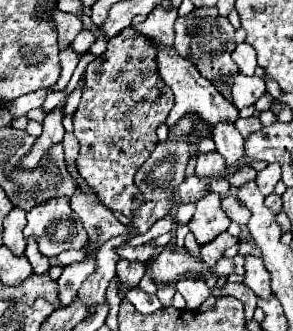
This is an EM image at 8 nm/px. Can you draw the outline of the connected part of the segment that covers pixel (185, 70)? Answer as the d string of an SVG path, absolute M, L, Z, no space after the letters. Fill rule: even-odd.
M158 45L158 71L160 71L160 77L166 81L166 85L174 91L174 97L176 97L176 105L172 107L168 119L166 119L166 125L172 129L174 123L178 123L178 119L188 111L188 113L196 113L200 119L204 119L208 125L218 125L220 121L228 121L228 123L234 123L238 119L238 109L226 101L218 89L214 87L212 81L204 79L200 75L200 71L186 59L182 59L176 49L164 49L162 45Z

